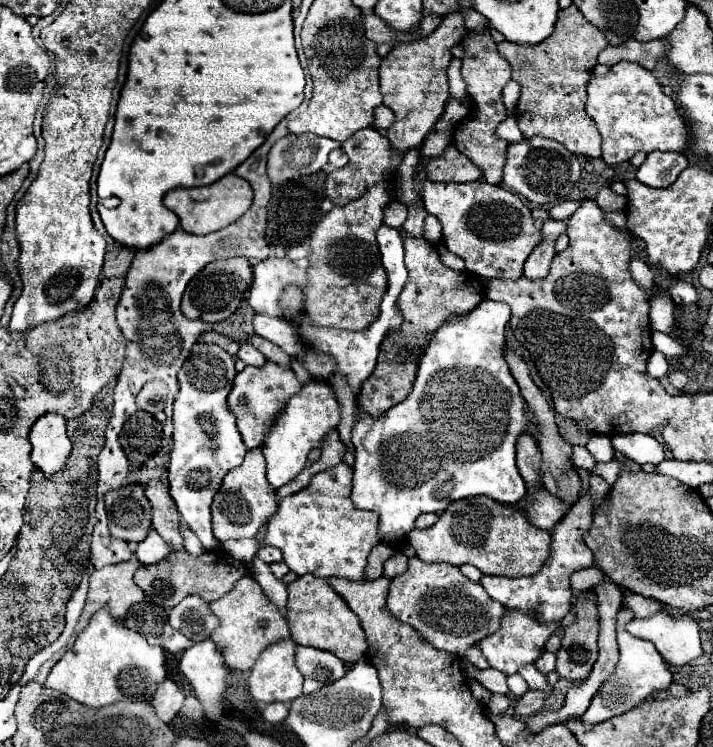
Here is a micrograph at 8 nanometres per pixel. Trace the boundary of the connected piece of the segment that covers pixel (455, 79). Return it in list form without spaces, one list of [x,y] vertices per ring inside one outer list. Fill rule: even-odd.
[[[453,58],[446,73],[448,73],[448,83],[450,83],[450,95],[454,99],[466,99],[468,93],[466,93],[466,83],[460,75],[460,59]]]

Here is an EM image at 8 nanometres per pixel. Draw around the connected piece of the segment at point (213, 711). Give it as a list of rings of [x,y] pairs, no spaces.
[[[212,639],[198,641],[182,653],[178,663],[180,671],[188,677],[194,695],[204,705],[208,719],[218,721],[222,715],[222,695],[226,691],[226,663]]]

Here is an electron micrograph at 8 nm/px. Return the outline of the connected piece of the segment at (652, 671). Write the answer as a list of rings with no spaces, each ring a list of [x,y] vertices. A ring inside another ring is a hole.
[[[624,631],[618,635],[618,651],[620,651],[620,655],[618,655],[614,675],[610,675],[606,679],[606,683],[602,683],[602,689],[598,689],[598,693],[594,695],[594,701],[590,703],[590,709],[586,709],[586,713],[582,715],[582,721],[590,723],[590,725],[596,725],[600,721],[606,721],[610,717],[616,717],[616,715],[622,715],[622,713],[634,709],[636,705],[640,705],[642,701],[652,697],[652,693],[662,691],[662,689],[670,687],[670,683],[672,683],[670,665],[662,659],[658,649],[650,641],[636,639]]]

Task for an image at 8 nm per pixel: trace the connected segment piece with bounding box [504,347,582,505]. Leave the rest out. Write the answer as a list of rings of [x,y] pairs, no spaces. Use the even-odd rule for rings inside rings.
[[[506,347],[506,349],[504,349],[504,357],[506,357],[506,363],[508,363],[510,371],[512,371],[512,377],[516,379],[516,383],[518,383],[518,387],[520,387],[520,391],[522,391],[522,397],[526,399],[528,409],[532,411],[532,415],[534,415],[534,419],[536,419],[536,423],[538,423],[538,429],[540,429],[538,447],[540,447],[542,459],[544,459],[544,461],[542,461],[542,483],[544,483],[544,487],[546,487],[554,497],[562,499],[562,501],[568,503],[568,505],[574,505],[574,503],[578,501],[578,497],[580,497],[582,483],[580,483],[580,477],[578,477],[576,467],[574,467],[572,461],[570,461],[572,447],[570,447],[570,443],[566,443],[564,439],[560,439],[558,429],[556,429],[556,423],[554,423],[554,411],[550,409],[550,405],[548,405],[544,393],[540,391],[540,387],[532,381],[530,371],[528,371],[528,365],[520,359],[520,355],[518,355],[512,347]]]

